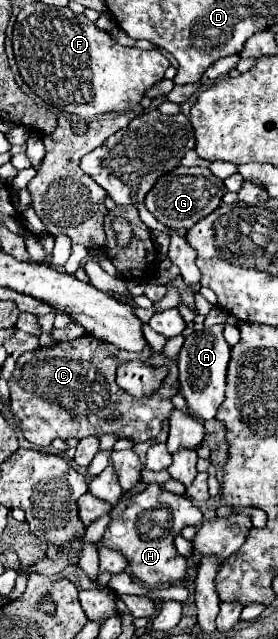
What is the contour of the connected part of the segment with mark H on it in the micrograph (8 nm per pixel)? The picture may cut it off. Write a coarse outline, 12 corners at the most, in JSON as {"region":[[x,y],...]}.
{"region":[[146,486],[98,546],[120,552],[150,588],[178,586],[174,538],[202,522],[188,496]]}

